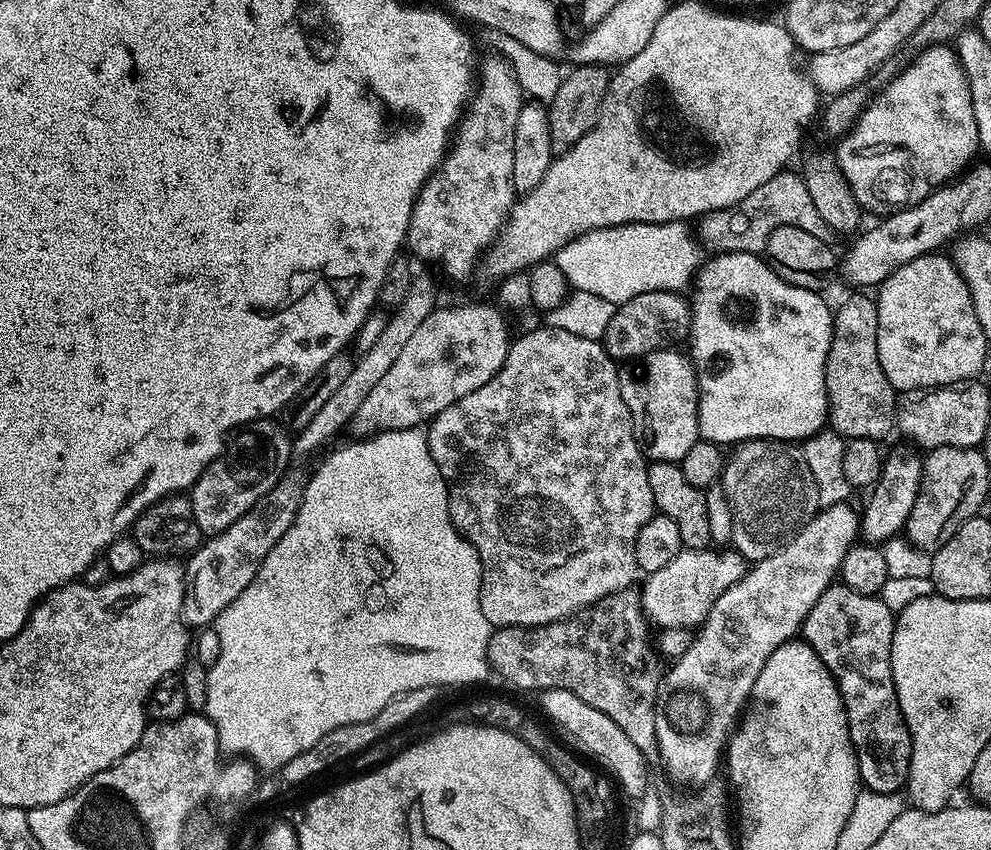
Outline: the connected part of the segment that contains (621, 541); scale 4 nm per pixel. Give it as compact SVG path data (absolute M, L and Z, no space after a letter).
M540 326L533 332L528 332L525 336L517 335L512 341L512 346L506 354L506 362L498 370L498 374L494 374L494 378L490 378L490 382L486 382L486 386L478 386L478 390L474 390L474 394L466 394L466 398L458 398L458 402L454 402L454 406L446 406L446 410L442 410L433 418L426 428L428 437L428 449L434 458L434 462L438 466L438 470L442 474L442 478L448 484L448 501L450 502L450 516L454 522L454 526L460 531L460 535L465 536L474 546L474 550L478 550L478 558L482 562L482 590L480 591L480 601L482 602L482 614L486 614L486 622L490 622L493 629L497 628L537 628L543 624L550 622L558 622L564 620L567 616L572 616L576 612L581 612L583 608L588 608L592 604L597 604L600 600L605 600L607 596L614 596L623 593L638 577L638 569L636 567L636 559L634 558L634 542L638 542L638 530L642 530L642 526L646 526L646 522L650 522L650 518L656 512L656 503L654 502L654 494L650 490L650 482L648 481L649 461L643 452L640 451L636 435L634 434L634 426L630 418L630 410L626 410L626 402L622 398L622 390L620 389L620 368L617 361L612 359L603 343L599 340L591 340L590 338L580 338L575 334L570 334L567 330Z

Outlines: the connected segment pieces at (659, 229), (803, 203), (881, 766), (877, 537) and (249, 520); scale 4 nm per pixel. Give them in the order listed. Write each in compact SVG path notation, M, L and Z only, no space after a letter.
M687 223L623 224L596 228L563 244L556 251L554 263L573 289L596 294L619 306L638 298L638 294L654 290L680 292L687 284L689 287L701 267L700 255Z
M792 170L782 171L774 178L770 178L770 182L758 186L754 194L746 194L742 202L699 217L696 226L694 232L698 237L699 247L704 250L709 248L709 253L712 254L722 252L763 253L770 234L774 234L778 226L796 226L798 230L806 230L806 234L814 234L814 238L823 240L828 240L830 236L826 222L818 218L818 210L814 210L814 202L810 202L810 194L804 185L803 175L795 176Z
M833 582L822 594L822 598L814 602L802 625L802 640L813 648L814 654L836 680L844 703L850 742L856 752L861 785L867 791L882 794L899 793L907 785L912 753L910 730L898 706L898 694L892 677L892 639L895 629L896 616L879 596L863 596L839 582Z
M912 442L896 444L884 452L884 465L878 483L867 493L868 501L860 516L860 532L868 542L887 542L899 537L905 531L910 510L920 493L920 483L924 477L924 456L921 449Z
M282 478L277 484L257 502L254 507L238 522L230 522L226 530L217 536L209 536L200 547L187 557L184 568L186 581L186 599L184 602L183 621L189 629L200 630L211 625L254 582L254 574L262 566L266 554L274 550L278 538L290 530L300 505L301 485L295 484L289 478Z

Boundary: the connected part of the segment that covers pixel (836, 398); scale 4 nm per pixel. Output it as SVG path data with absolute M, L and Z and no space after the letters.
M860 294L835 309L832 318L832 341L830 354L826 358L826 394L828 395L828 424L831 431L844 437L845 441L854 438L870 438L883 441L888 431L893 431L896 422L898 393L890 386L886 374L882 374L882 362L878 362L878 310L875 299L868 294Z

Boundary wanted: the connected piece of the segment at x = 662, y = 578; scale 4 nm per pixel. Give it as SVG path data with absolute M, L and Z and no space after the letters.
M681 549L681 552L675 556L673 561L668 562L666 566L662 566L662 569L651 572L645 577L646 582L642 588L642 594L640 593L638 598L640 608L648 608L646 612L664 612L664 616L668 616L668 620L672 620L672 628L676 628L676 620L684 620L685 630L698 628L709 616L713 602L734 582L740 580L743 573L744 559L735 550Z

